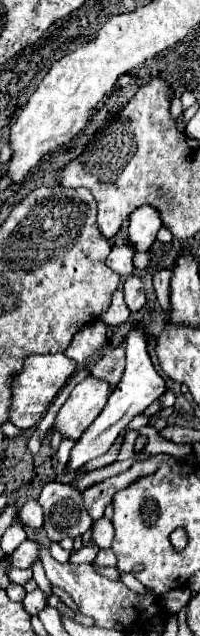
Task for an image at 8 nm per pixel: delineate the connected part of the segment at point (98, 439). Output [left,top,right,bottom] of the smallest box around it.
[68,327,166,471]

